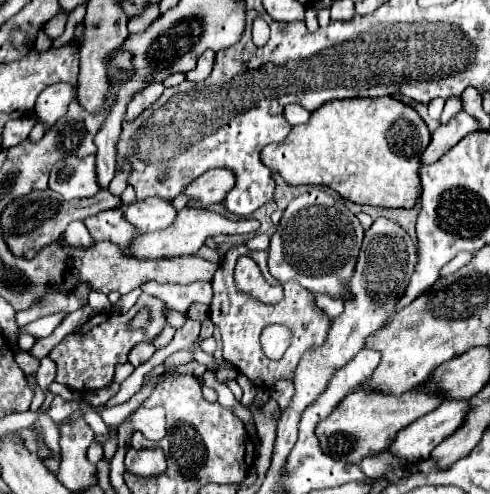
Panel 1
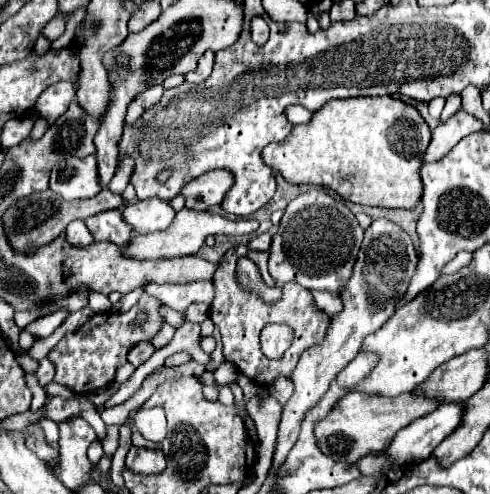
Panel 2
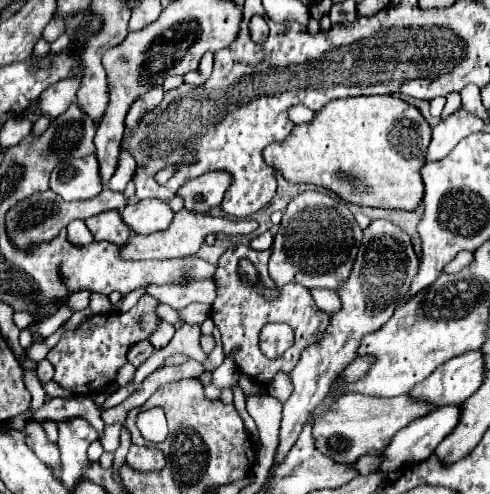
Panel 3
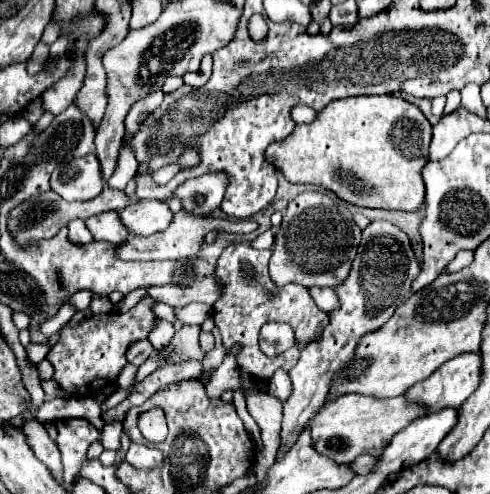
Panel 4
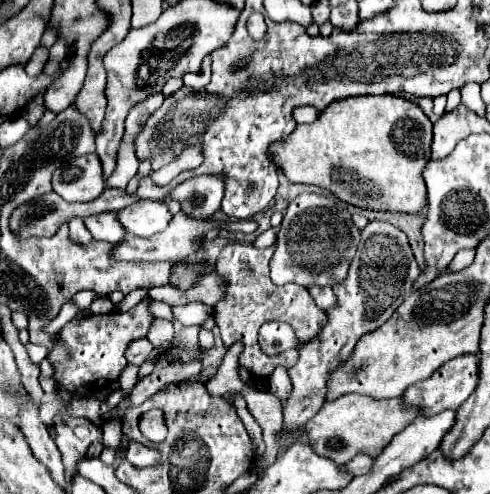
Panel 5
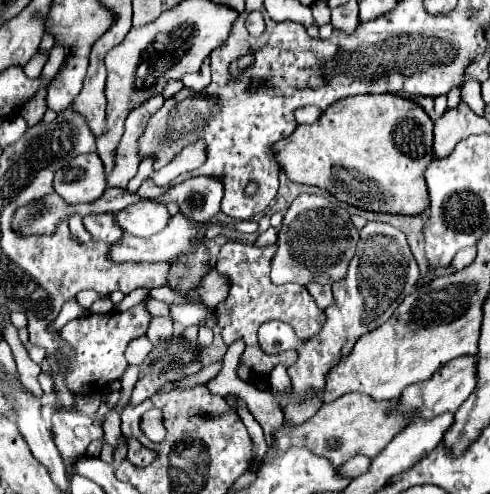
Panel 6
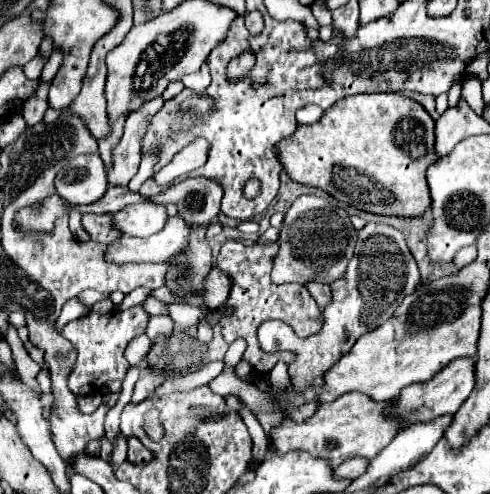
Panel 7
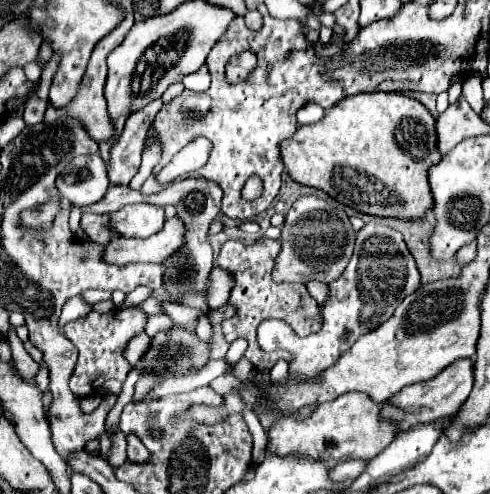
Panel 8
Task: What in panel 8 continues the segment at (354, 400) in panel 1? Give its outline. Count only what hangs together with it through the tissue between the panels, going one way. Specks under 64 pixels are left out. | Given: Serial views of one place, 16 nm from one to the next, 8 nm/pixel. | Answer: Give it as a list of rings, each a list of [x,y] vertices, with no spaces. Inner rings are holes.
[[[344,394],[332,402],[316,406],[312,416],[300,422],[296,422],[296,418],[284,418],[278,424],[274,424],[268,432],[268,452],[278,456],[290,452],[310,454],[312,458],[322,458],[330,468],[350,458],[372,460],[396,436],[396,424],[390,424],[390,420],[382,420],[380,416],[382,408],[384,404],[376,404],[364,394]]]

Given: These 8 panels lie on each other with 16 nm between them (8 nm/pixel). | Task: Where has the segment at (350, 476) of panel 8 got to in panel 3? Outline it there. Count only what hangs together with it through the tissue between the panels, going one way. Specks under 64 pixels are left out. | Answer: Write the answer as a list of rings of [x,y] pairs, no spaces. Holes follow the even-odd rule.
[[[360,456],[358,462],[354,464],[358,472],[376,472],[376,468],[380,468],[380,456]]]

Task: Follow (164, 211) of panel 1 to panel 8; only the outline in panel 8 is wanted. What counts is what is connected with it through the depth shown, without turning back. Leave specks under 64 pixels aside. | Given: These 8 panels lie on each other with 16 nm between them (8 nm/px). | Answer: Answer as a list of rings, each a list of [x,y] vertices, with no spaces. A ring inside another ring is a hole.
[[[128,204],[112,214],[112,228],[116,228],[120,236],[148,238],[160,232],[164,222],[164,208],[154,204]]]

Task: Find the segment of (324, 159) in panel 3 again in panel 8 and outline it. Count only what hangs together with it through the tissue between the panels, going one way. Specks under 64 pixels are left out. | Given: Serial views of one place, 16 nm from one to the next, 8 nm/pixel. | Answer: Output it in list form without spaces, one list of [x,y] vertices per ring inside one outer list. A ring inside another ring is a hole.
[[[398,92],[356,94],[340,100],[326,110],[324,118],[316,124],[300,126],[292,138],[280,142],[280,156],[288,176],[304,186],[314,186],[328,192],[342,204],[360,212],[394,218],[422,218],[432,208],[432,194],[428,188],[426,172],[442,156],[436,150],[436,120],[416,100]]]

